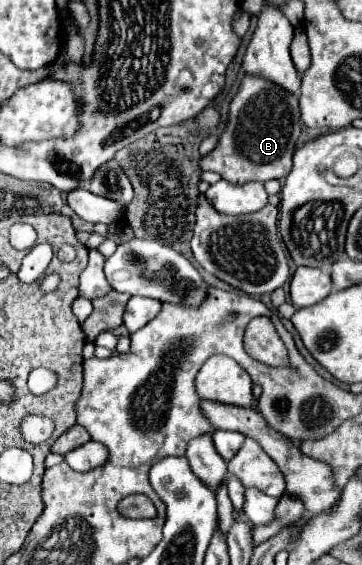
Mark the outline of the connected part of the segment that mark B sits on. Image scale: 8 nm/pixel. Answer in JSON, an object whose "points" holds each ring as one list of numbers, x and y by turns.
{"points":[[245,74,237,94,229,104,227,126,219,136,217,146,199,158,201,170,213,170,233,184,249,180,283,180,291,170,291,158,301,134,299,100,289,90,253,74]]}

